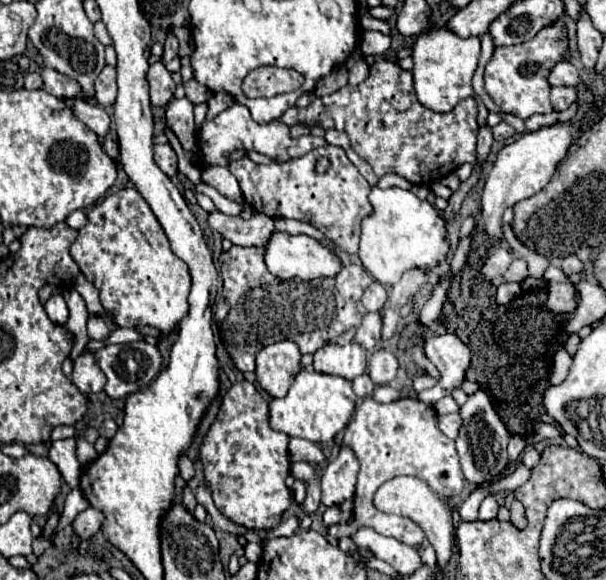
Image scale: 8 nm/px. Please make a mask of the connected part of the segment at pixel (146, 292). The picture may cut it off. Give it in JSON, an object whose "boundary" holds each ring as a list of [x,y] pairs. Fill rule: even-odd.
{"boundary":[[[122,189],[88,209],[86,217],[88,223],[78,229],[78,237],[70,247],[70,255],[78,263],[82,275],[100,291],[100,303],[104,311],[118,327],[150,325],[160,329],[164,335],[176,331],[180,319],[188,313],[186,297],[190,293],[190,273],[186,263],[172,253],[170,241],[150,205],[136,189]]]}

